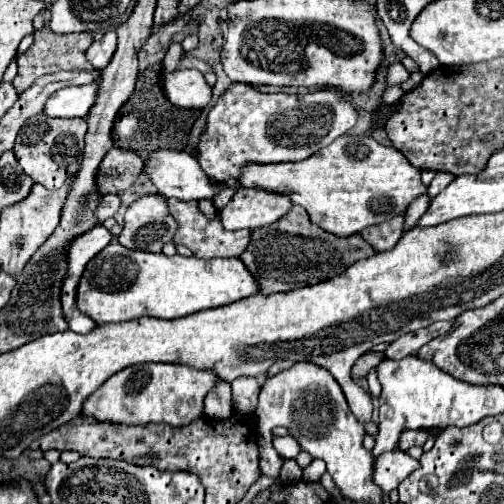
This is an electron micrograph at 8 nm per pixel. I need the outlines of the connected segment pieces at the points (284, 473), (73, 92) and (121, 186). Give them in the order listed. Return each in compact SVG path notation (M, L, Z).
M284 459L284 467L282 467L282 471L280 471L280 479L284 481L284 483L294 483L294 481L298 481L302 477L302 469L296 465L296 461L294 459Z
M98 83L82 87L64 87L58 93L52 93L44 105L46 117L86 117L94 105Z
M112 147L98 173L98 189L100 193L122 193L126 191L134 179L142 173L142 159L134 151L126 151L120 147Z

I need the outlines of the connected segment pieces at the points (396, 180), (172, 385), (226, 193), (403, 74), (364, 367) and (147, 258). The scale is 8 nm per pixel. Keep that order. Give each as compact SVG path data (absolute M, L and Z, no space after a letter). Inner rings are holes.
M342 135L330 147L302 163L248 165L240 173L238 183L242 187L266 187L288 195L294 205L302 205L308 211L312 223L338 237L350 237L406 213L408 205L428 191L420 179L420 169L410 165L394 147L384 147L370 135Z
M142 363L130 365L102 383L82 407L82 413L98 417L98 421L126 423L126 425L148 425L168 423L174 427L188 425L194 417L202 415L204 395L218 383L214 373L192 369L188 365L174 363Z
M228 187L225 190L221 190L214 198L213 203L217 210L221 210L223 207L225 207L230 199L234 196L236 193L236 189L233 187Z
M396 61L396 63L390 65L390 71L388 71L388 85L390 85L390 87L404 83L408 77L410 77L410 73L404 69L402 63Z
M364 353L364 355L356 361L356 365L352 367L352 375L354 375L354 377L366 377L366 373L368 373L372 367L380 365L380 361L384 361L384 353Z
M112 241L90 265L78 285L78 307L96 323L120 323L142 315L158 319L178 319L196 311L224 307L258 293L260 287L250 277L240 259L198 259L166 257L162 253L132 251Z

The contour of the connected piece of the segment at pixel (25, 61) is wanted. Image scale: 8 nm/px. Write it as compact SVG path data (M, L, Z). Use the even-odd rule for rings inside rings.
M46 23L42 29L34 29L34 43L28 47L24 55L18 57L18 75L14 79L14 87L18 93L28 89L34 79L40 75L48 75L54 71L90 71L92 65L86 61L84 53L92 43L90 33L74 33L74 35L58 35L52 33L50 25Z

